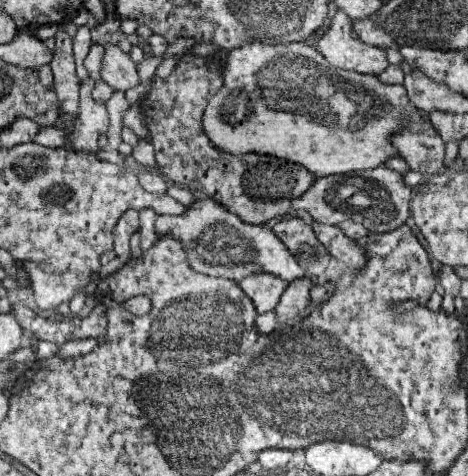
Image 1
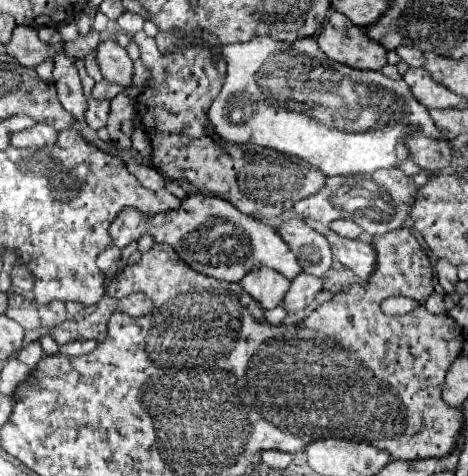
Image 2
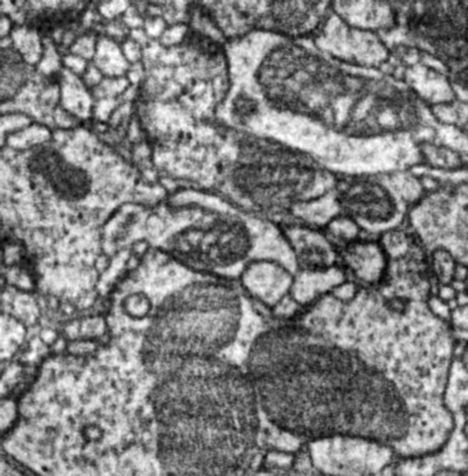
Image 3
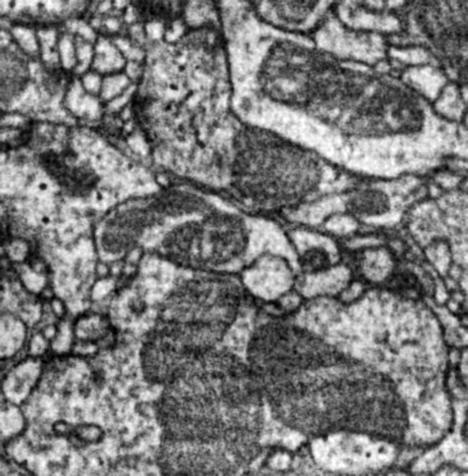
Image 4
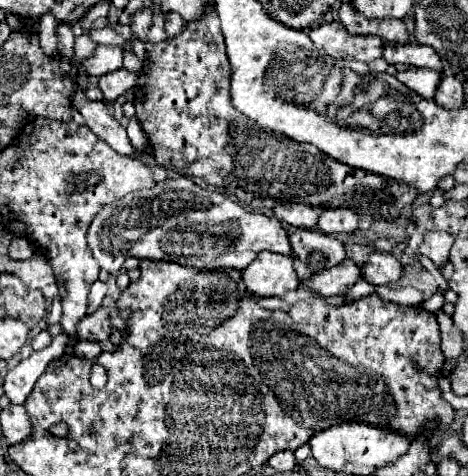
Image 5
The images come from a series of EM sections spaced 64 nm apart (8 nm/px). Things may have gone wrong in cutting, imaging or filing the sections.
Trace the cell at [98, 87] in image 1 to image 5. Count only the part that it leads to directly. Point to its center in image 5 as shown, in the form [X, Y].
[113, 86]

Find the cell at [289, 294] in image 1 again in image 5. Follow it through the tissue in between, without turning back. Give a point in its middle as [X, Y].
[339, 281]

